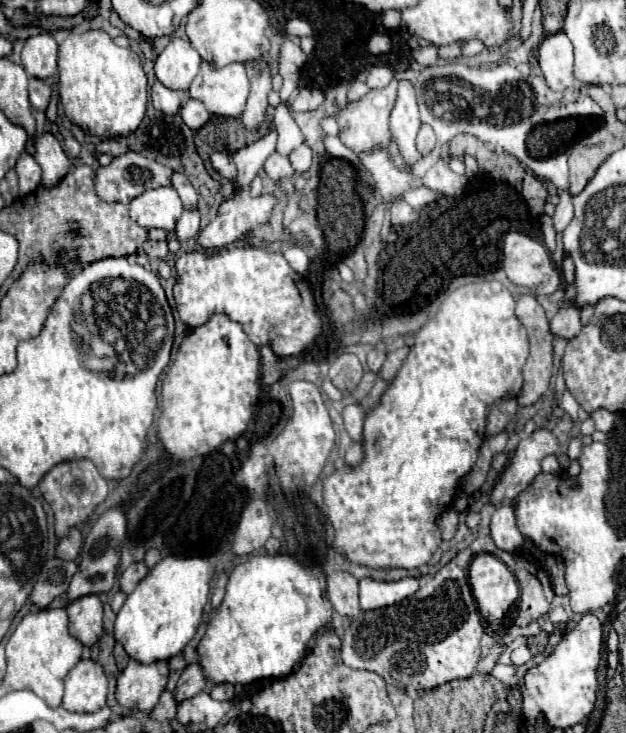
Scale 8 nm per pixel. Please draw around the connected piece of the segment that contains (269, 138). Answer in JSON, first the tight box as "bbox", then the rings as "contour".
{"bbox":[234,129,278,187],"contour":[[[270,129],[254,145],[248,145],[234,153],[234,163],[238,169],[238,179],[234,183],[236,187],[246,187],[252,183],[254,175],[262,169],[264,161],[276,151],[276,141],[278,141],[278,133],[276,129]]]}

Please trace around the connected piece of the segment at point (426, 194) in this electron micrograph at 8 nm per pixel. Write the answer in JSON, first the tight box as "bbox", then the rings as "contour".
{"bbox":[403,187,443,209],"contour":[[[426,187],[417,189],[417,192],[409,191],[403,195],[403,199],[415,209],[422,207],[440,199],[443,195],[439,192],[432,191]]]}

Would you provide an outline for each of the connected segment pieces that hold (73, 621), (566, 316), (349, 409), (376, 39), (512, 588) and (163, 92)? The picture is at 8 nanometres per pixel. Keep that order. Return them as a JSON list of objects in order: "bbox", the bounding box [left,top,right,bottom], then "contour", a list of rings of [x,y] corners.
[{"bbox":[66,595,102,645],"contour":[[[84,595],[66,605],[70,635],[84,645],[94,645],[102,635],[102,601],[98,595]]]},{"bbox":[550,301,582,339],"contour":[[[572,301],[570,303],[562,303],[558,313],[552,317],[550,327],[552,327],[552,333],[556,337],[566,337],[566,339],[576,337],[580,333],[580,329],[582,329],[580,309]]]},{"bbox":[342,403,364,441],"contour":[[[360,403],[354,405],[346,405],[342,411],[342,419],[344,419],[344,429],[348,431],[348,435],[354,441],[362,441],[362,425],[364,425],[364,407]]]},{"bbox":[368,33,392,55],"contour":[[[374,33],[374,35],[370,37],[370,41],[368,41],[368,51],[370,51],[372,55],[388,53],[390,47],[392,47],[392,43],[390,43],[390,37],[388,37],[386,33]]]},{"bbox":[470,553,520,631],"contour":[[[480,553],[470,563],[470,585],[482,617],[498,631],[520,595],[516,577],[494,555]]]},{"bbox":[152,81,180,115],"contour":[[[156,81],[152,85],[152,105],[164,115],[176,115],[180,109],[180,95]]]}]

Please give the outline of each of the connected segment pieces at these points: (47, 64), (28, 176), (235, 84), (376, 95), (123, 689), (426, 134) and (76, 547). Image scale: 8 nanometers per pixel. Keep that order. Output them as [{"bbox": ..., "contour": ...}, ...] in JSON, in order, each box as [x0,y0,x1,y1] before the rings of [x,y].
[{"bbox":[22,33,58,79],"contour":[[[38,33],[28,37],[22,49],[22,65],[28,75],[38,79],[48,79],[56,73],[58,43],[52,33]]]},{"bbox":[16,151,42,197],"contour":[[[24,151],[16,163],[16,175],[18,175],[19,197],[26,197],[40,187],[42,181],[42,169],[36,163],[34,155]]]},{"bbox":[190,61,248,117],"contour":[[[202,61],[190,85],[190,97],[200,99],[214,115],[240,117],[248,99],[248,71],[242,63],[216,69],[212,63]]]},{"bbox":[338,79,396,151],"contour":[[[396,79],[384,89],[370,89],[362,99],[352,101],[344,105],[338,111],[338,127],[340,127],[340,141],[350,147],[352,151],[368,151],[376,145],[388,145],[390,143],[390,131],[388,131],[388,117],[396,101]]]},{"bbox":[116,659,170,709],"contour":[[[130,659],[126,669],[118,675],[116,701],[128,709],[154,709],[160,693],[164,691],[170,677],[168,661],[140,663]]]},{"bbox":[416,125,436,155],"contour":[[[422,125],[422,127],[420,127],[418,139],[416,139],[416,147],[418,147],[418,151],[420,151],[422,155],[434,151],[434,147],[436,147],[436,135],[434,135],[432,127],[428,127],[428,125]]]},{"bbox":[56,527,82,559],"contour":[[[76,527],[70,529],[70,533],[66,537],[62,537],[56,545],[56,557],[60,559],[76,559],[82,547],[82,535]]]}]

